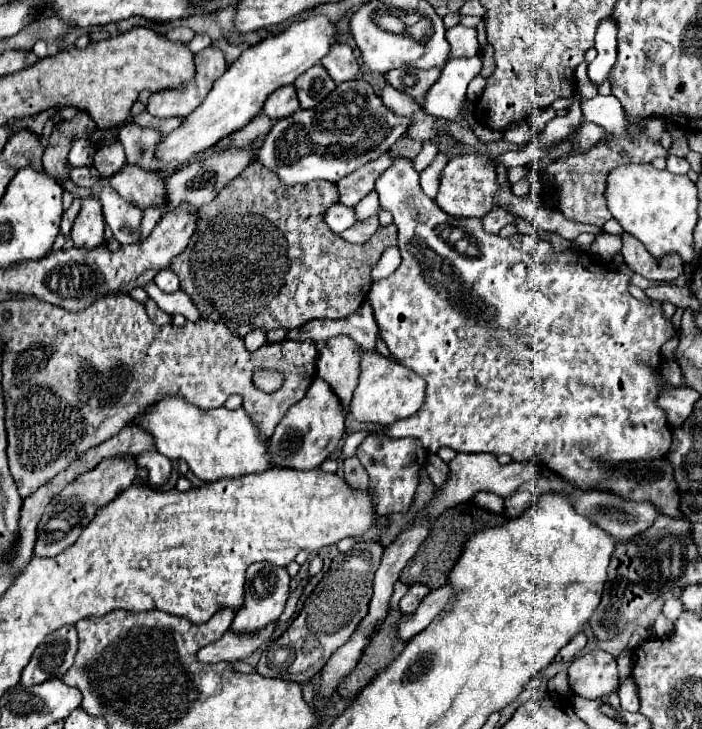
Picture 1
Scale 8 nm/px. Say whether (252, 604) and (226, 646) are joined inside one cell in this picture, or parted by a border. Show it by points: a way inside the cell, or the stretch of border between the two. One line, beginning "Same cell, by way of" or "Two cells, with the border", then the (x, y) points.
Two cells, with the border (228, 632), (233, 632), (237, 635), (260, 633), (263, 629), (265, 629), (265, 627), (267, 627), (267, 625), (276, 622)

